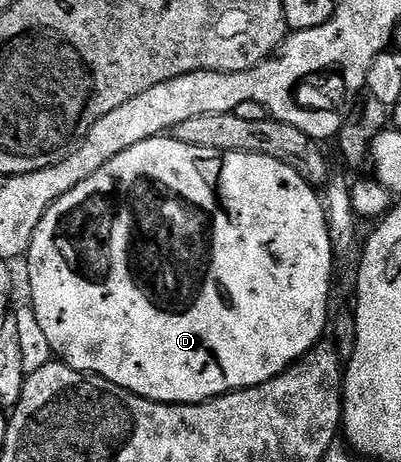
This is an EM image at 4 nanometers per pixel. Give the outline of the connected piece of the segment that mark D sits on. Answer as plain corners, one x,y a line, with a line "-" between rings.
172,136
161,138
149,138
116,156
100,172
88,176
84,184
78,184
72,188
72,192
65,194
60,200
56,200
48,208
48,212
40,220
40,224
34,233
34,239
30,242
28,259
30,258
30,298
36,320
40,320
40,328
44,328
44,336
48,336
48,344
51,351
67,366
73,370
79,370
82,374
92,374
96,378
103,378
128,392
132,392
141,398
147,398
153,402
172,402
175,404
189,404
192,402
208,402
211,398
218,398
221,394
230,394
234,390
247,390
253,386
264,384
272,380
277,374
283,374
291,366
302,361
315,346
323,341
322,333
326,330
326,317
330,314
330,285
334,282
334,258
336,251
330,239
330,229
326,223
326,208
319,191
309,186
304,179
288,164
280,160
272,160
272,156
260,156
259,154
241,154
240,152
212,152
208,148
192,148
192,144
180,144

